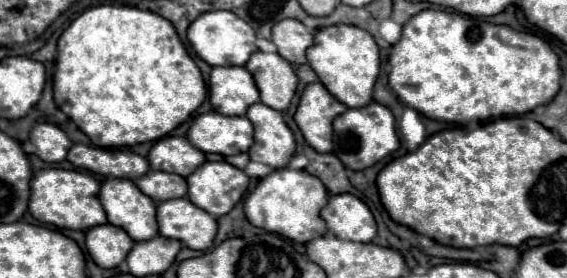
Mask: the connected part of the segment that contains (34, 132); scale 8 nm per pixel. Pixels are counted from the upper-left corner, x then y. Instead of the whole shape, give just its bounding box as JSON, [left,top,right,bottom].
[29,123,71,163]

